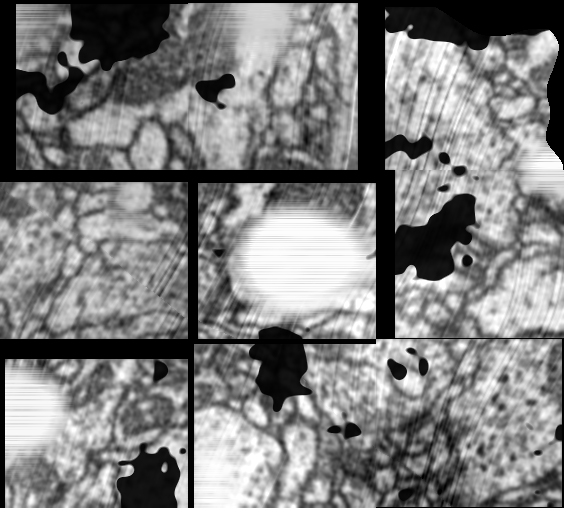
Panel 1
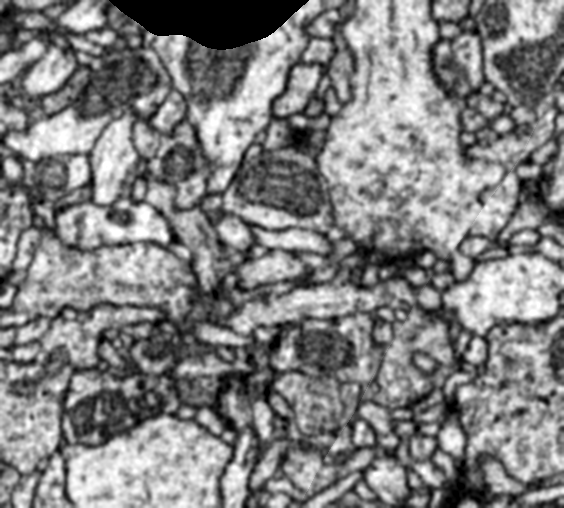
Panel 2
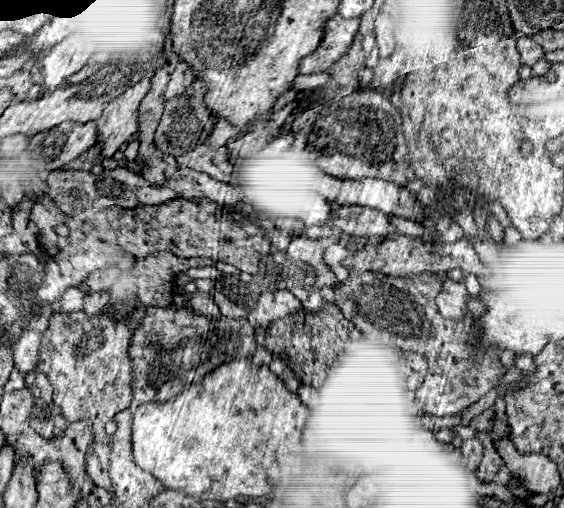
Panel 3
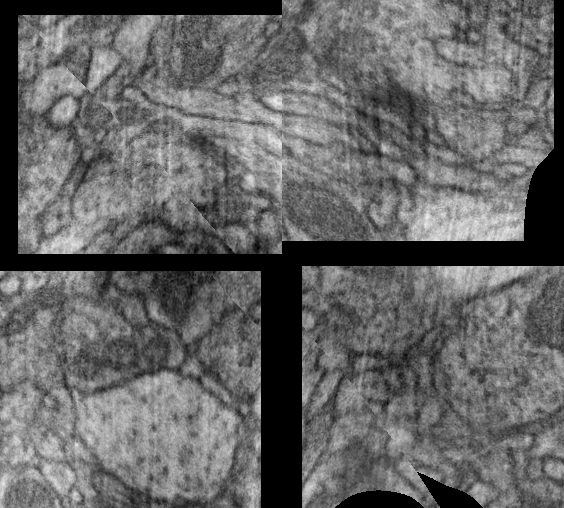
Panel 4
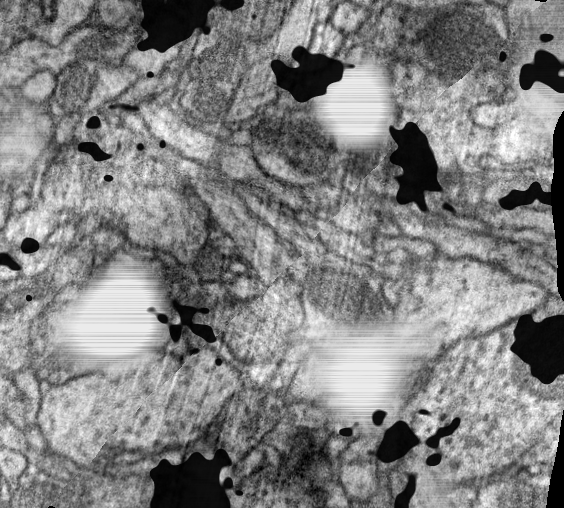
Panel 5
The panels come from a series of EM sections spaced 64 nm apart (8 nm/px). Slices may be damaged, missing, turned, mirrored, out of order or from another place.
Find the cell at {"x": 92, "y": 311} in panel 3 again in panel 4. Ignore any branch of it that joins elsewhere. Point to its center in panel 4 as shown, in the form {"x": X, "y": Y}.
{"x": 33, "y": 280}

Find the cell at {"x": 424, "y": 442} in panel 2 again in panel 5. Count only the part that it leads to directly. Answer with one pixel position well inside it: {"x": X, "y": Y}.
{"x": 363, "y": 450}

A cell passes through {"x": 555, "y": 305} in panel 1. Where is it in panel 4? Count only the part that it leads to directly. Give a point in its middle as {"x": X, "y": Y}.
{"x": 451, "y": 227}

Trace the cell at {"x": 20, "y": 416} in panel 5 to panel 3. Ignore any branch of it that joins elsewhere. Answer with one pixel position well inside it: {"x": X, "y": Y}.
{"x": 87, "y": 356}

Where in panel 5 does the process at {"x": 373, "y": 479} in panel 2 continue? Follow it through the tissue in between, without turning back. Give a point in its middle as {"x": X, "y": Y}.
{"x": 360, "y": 482}

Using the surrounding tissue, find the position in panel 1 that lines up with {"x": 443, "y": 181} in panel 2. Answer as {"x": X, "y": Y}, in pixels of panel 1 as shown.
{"x": 465, "y": 161}

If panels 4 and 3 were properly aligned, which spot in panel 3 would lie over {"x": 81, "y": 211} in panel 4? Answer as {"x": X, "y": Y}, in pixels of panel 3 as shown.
{"x": 79, "y": 232}

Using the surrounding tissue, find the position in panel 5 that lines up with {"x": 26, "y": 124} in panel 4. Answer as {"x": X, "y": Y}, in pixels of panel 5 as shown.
{"x": 2, "y": 94}

